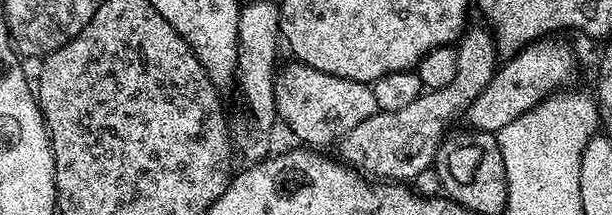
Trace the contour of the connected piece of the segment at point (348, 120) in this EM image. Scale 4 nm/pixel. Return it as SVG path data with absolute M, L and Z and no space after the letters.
M290 62L283 72L281 69L277 73L274 101L278 120L290 127L291 134L298 139L295 141L306 146L333 145L344 134L348 134L348 130L360 126L364 118L372 118L372 114L378 111L370 85L348 78L336 78L332 74L312 70L312 66L297 62Z

